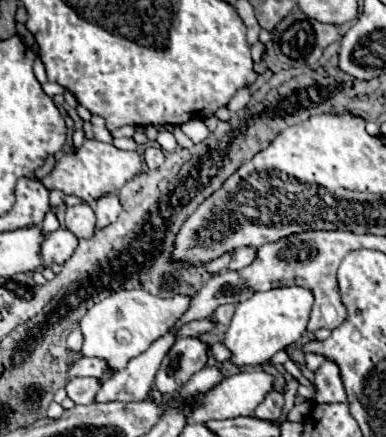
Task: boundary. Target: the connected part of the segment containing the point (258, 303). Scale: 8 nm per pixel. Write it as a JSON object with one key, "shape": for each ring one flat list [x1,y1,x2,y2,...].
{"shape":[[298,286,274,288,270,292,256,292,246,302,240,302,224,334,224,346,232,354,230,362,236,364,238,368,266,364,278,350,284,350,286,346,298,342,306,330,312,302,314,298,310,296,310,292]]}

